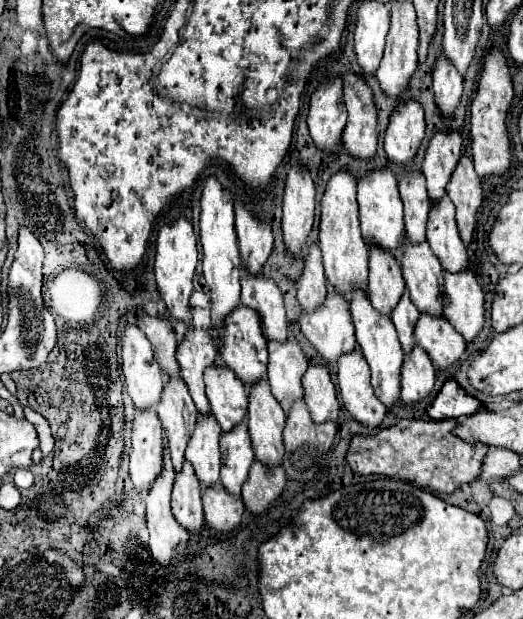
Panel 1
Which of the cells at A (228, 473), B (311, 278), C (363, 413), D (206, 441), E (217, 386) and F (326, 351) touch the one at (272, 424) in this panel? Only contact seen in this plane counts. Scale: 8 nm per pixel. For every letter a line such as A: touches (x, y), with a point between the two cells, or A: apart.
A: touches (249, 440)
B: apart
C: apart
D: apart
E: touches (247, 403)
F: apart

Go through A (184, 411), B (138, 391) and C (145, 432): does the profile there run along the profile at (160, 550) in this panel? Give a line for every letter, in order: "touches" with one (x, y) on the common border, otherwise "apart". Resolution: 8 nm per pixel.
A: touches (169, 451)
B: apart
C: touches (161, 462)

